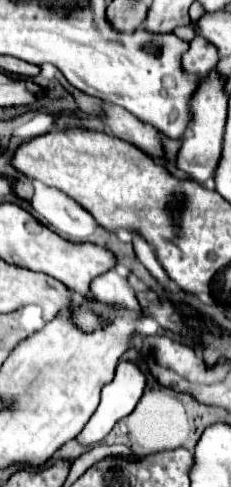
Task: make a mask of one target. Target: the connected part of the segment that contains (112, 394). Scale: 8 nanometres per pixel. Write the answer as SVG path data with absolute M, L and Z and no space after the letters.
M120 363L114 381L102 389L102 401L84 431L78 435L78 441L84 445L94 445L96 441L104 439L116 421L130 415L130 411L136 407L142 397L144 385L146 373L142 373L136 363Z

